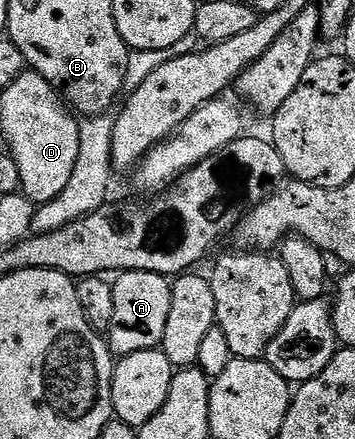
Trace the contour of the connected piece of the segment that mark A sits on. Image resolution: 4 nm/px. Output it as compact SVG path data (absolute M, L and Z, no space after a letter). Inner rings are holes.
M124 270L113 282L113 316L111 327L105 332L109 339L112 355L122 356L133 352L154 350L162 343L165 336L165 320L169 320L169 304L171 303L171 282L162 274L145 272L144 270Z

